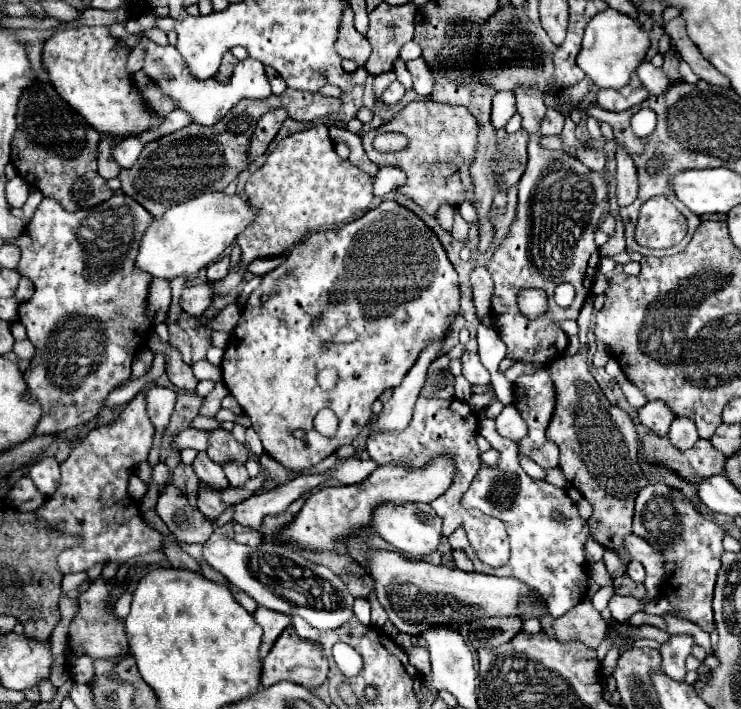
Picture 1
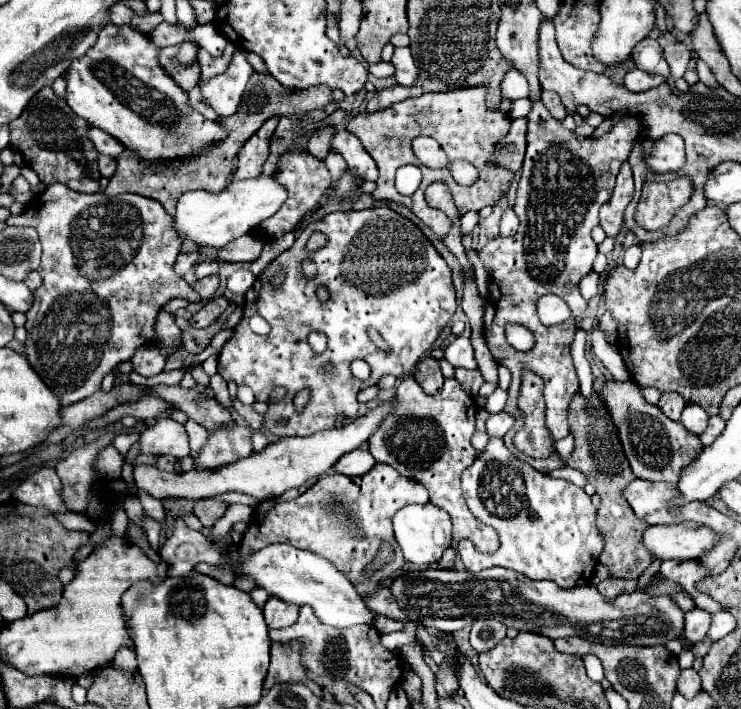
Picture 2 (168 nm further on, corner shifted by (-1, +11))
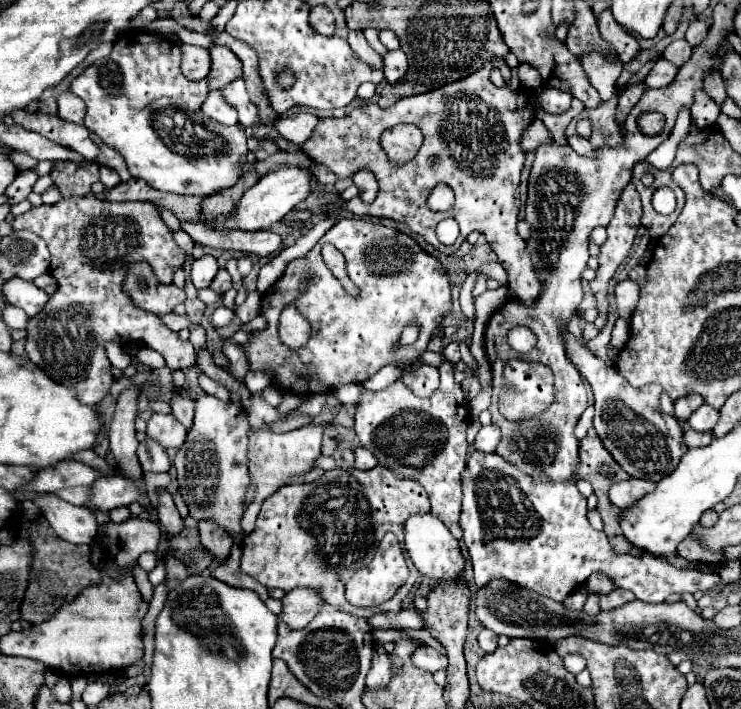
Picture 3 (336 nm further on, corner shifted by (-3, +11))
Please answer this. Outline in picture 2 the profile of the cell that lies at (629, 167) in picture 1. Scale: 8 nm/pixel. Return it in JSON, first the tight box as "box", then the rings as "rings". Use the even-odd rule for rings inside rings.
{"box":[601,163,633,237],"rings":[[[629,163],[623,165],[623,169],[617,175],[617,185],[611,195],[611,199],[601,207],[601,227],[605,229],[607,237],[617,237],[623,227],[623,213],[633,197],[633,177]]]}

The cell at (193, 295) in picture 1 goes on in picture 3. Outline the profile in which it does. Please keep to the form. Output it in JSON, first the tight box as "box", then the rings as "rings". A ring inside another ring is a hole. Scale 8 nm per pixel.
{"box":[209,269,231,295],"rings":[[[221,269],[221,271],[215,275],[215,281],[211,281],[209,287],[211,287],[215,293],[223,295],[225,291],[231,289],[231,275],[229,275],[225,269]]]}

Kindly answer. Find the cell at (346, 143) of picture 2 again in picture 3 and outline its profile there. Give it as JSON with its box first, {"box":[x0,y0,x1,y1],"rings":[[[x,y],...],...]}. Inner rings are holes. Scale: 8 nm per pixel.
{"box":[353,169,377,203],"rings":[[[361,169],[359,173],[353,175],[353,183],[359,187],[361,191],[361,199],[365,203],[371,203],[377,195],[377,181],[375,181],[375,175],[369,171],[369,169]]]}

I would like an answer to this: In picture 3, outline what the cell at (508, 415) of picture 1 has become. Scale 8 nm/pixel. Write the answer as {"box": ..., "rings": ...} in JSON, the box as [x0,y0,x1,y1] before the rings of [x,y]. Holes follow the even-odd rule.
{"box":[475,425,499,453],"rings":[[[485,425],[479,429],[477,437],[475,437],[475,449],[483,451],[483,453],[491,453],[497,449],[499,445],[499,427],[497,425]]]}

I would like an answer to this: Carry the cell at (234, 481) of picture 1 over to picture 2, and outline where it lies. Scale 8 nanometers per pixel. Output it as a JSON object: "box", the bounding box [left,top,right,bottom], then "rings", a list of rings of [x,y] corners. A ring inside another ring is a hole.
{"box":[193,425,253,471],"rings":[[[219,425],[207,435],[207,443],[193,459],[193,469],[211,471],[245,459],[253,453],[251,429],[247,425]]]}

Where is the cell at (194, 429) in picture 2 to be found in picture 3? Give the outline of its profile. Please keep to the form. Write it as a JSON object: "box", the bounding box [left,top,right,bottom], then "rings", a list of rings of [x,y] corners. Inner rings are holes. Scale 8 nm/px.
{"box":[171,397,193,427],"rings":[[[175,397],[175,399],[171,399],[171,407],[173,407],[173,415],[175,415],[185,427],[191,427],[191,423],[193,423],[193,401]]]}

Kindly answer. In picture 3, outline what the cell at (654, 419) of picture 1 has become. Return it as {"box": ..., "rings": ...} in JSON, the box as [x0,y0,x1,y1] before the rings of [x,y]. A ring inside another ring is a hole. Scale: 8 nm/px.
{"box":[675,393,703,421],"rings":[[[691,393],[691,395],[687,395],[687,397],[681,397],[681,399],[675,401],[675,417],[677,417],[679,421],[687,421],[689,415],[691,415],[697,407],[701,407],[701,405],[703,405],[703,397],[697,395],[697,393]]]}

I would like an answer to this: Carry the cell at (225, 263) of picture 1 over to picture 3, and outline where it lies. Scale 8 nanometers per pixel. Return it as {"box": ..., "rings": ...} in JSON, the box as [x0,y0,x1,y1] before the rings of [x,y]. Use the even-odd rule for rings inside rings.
{"box":[191,255,219,289],"rings":[[[203,255],[201,259],[195,259],[191,265],[191,281],[197,289],[209,287],[209,283],[217,275],[217,271],[219,271],[217,259],[211,255]]]}

